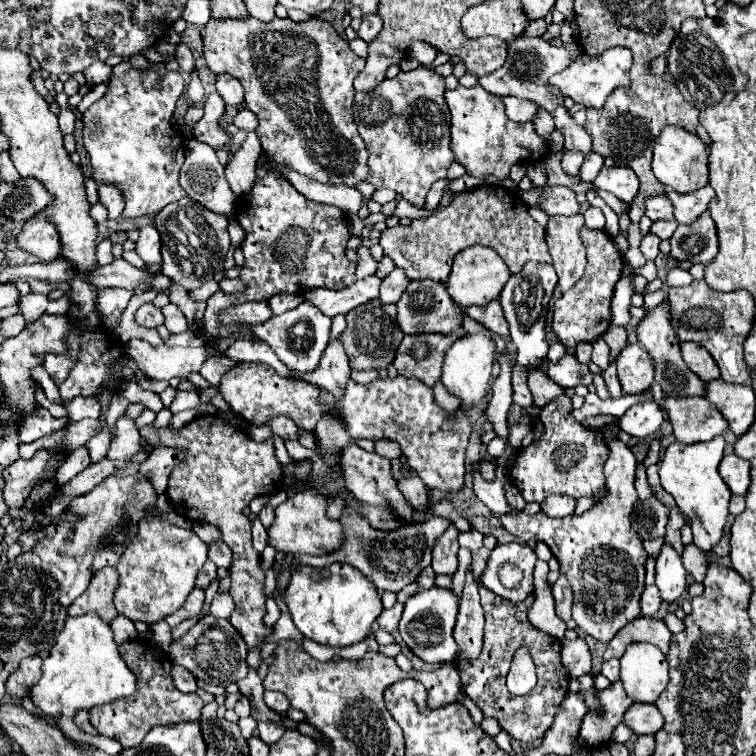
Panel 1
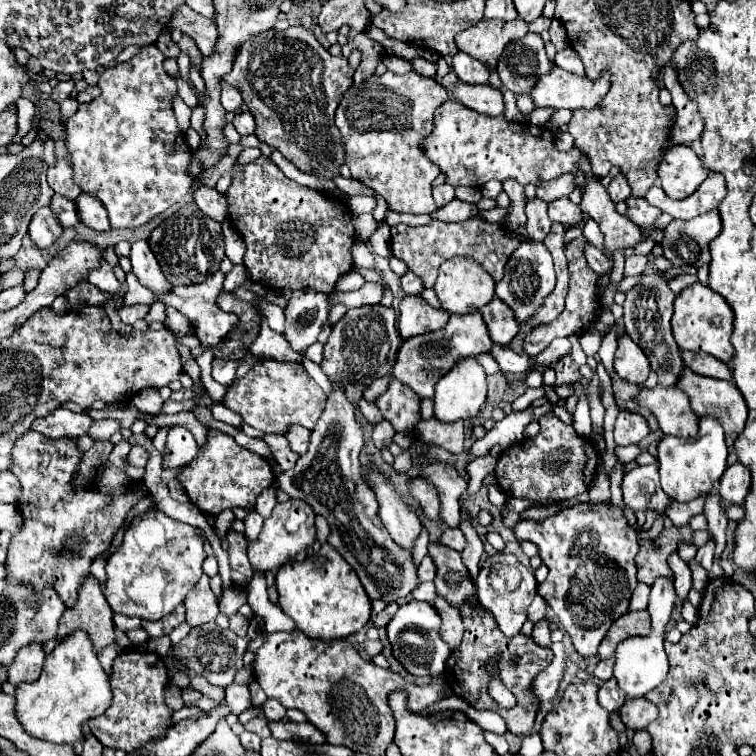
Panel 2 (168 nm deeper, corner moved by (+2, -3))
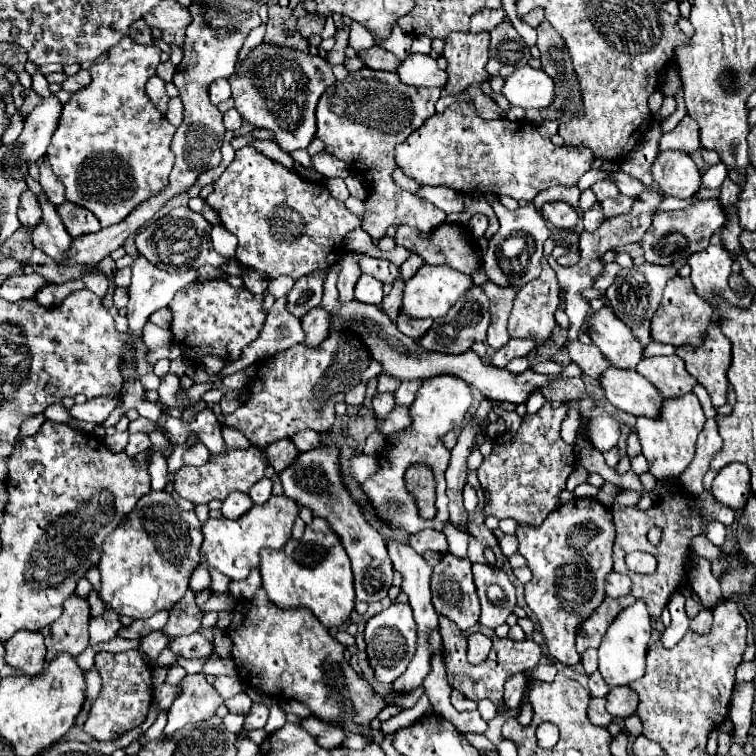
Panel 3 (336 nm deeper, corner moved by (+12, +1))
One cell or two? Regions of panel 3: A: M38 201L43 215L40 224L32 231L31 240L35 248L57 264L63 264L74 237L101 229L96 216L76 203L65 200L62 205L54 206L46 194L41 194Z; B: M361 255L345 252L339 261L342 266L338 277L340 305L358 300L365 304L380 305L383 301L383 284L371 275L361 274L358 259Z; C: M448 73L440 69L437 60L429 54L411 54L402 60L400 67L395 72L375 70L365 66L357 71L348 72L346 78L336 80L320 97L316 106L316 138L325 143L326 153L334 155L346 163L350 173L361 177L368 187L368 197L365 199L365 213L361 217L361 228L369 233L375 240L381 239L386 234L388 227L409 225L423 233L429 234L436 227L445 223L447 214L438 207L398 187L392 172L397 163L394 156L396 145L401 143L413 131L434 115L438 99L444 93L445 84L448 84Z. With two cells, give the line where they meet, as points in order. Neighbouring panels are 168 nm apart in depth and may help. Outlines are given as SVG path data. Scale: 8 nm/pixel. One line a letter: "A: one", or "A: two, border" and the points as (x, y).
A: two, border (56, 206), (55, 209), (61, 222), (72, 238)
B: two, border (360, 273), (353, 289), (354, 299)
C: two, border (395, 72), (403, 82), (408, 84), (415, 86), (438, 86), (443, 91)

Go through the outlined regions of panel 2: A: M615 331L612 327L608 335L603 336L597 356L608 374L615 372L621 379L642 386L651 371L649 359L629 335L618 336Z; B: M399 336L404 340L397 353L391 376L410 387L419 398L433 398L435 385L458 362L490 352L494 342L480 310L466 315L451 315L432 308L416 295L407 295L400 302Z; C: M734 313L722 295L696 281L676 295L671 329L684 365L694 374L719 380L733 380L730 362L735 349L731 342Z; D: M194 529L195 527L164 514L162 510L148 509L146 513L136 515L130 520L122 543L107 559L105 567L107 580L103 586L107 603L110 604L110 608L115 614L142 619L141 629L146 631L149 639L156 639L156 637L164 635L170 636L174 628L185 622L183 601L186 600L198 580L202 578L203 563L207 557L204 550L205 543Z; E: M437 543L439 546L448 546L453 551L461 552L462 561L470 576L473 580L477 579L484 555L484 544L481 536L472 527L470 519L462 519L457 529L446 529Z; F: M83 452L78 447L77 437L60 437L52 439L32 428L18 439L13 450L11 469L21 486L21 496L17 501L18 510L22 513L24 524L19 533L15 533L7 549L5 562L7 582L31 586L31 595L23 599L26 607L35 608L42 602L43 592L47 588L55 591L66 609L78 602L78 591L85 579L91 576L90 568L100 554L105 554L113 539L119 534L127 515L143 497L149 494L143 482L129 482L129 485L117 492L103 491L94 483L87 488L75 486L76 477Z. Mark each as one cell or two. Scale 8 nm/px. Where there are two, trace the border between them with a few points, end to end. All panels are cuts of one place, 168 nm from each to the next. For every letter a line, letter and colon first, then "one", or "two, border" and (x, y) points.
A: two, border (618, 336), (612, 358), (612, 365), (615, 371)
B: two, border (451, 315), (445, 324), (437, 330), (410, 336), (404, 340)
C: two, border (680, 351), (707, 352), (729, 363)
D: two, border (182, 604), (178, 604), (168, 614), (157, 620), (142, 620)
E: two, border (459, 528), (465, 539), (465, 546), (461, 552)
F: one

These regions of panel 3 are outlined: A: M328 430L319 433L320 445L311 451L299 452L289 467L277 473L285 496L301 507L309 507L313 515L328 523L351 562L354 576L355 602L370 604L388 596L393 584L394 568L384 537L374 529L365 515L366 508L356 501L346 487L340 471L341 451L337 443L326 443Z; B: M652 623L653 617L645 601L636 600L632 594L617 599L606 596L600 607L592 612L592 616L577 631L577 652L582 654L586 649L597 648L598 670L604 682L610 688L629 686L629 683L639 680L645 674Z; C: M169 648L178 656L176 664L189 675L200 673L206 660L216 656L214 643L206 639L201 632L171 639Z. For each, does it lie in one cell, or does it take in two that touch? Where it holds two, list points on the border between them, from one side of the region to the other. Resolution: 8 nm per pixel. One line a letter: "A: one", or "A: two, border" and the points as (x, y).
A: one
B: two, border (636, 600), (627, 606), (607, 626), (597, 648)
C: two, border (178, 657), (192, 658), (205, 660)

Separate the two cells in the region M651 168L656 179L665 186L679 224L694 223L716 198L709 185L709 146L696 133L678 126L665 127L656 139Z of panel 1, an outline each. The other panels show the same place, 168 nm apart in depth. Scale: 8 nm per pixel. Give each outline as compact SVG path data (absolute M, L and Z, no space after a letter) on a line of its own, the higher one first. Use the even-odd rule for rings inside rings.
M669 125L656 139L651 168L666 190L680 194L699 191L709 185L709 146L698 134Z
M707 187L699 191L680 194L671 190L665 191L675 208L675 219L679 224L692 224L708 210L708 205L716 198L714 189Z

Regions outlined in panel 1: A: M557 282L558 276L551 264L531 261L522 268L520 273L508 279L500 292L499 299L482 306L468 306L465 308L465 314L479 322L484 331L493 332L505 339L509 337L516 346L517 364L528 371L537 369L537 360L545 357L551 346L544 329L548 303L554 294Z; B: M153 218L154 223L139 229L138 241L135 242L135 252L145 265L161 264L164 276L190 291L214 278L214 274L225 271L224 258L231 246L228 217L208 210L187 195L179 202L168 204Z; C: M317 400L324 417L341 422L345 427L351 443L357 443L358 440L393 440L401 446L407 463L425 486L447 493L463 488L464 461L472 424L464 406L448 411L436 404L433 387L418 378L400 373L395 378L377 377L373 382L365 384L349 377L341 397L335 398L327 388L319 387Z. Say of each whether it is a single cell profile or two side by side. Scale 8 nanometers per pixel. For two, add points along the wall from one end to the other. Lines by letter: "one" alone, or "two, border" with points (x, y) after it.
A: two, border (499, 299), (504, 318), (508, 324), (509, 336)
B: two, border (153, 223), (160, 236), (161, 263)
C: one

